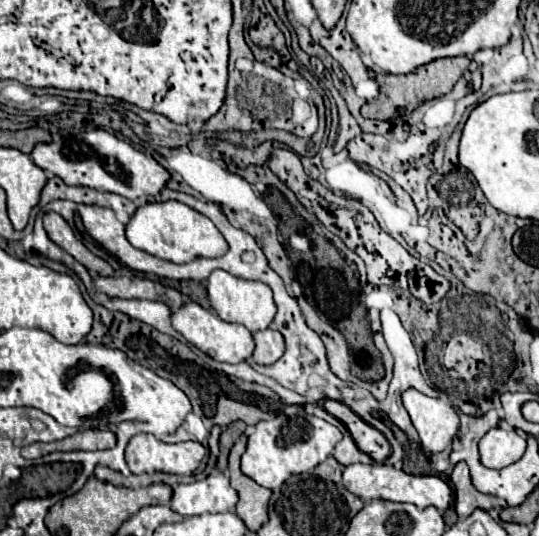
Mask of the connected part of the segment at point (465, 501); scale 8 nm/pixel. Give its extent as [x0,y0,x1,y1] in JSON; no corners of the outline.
[450,461,506,517]

